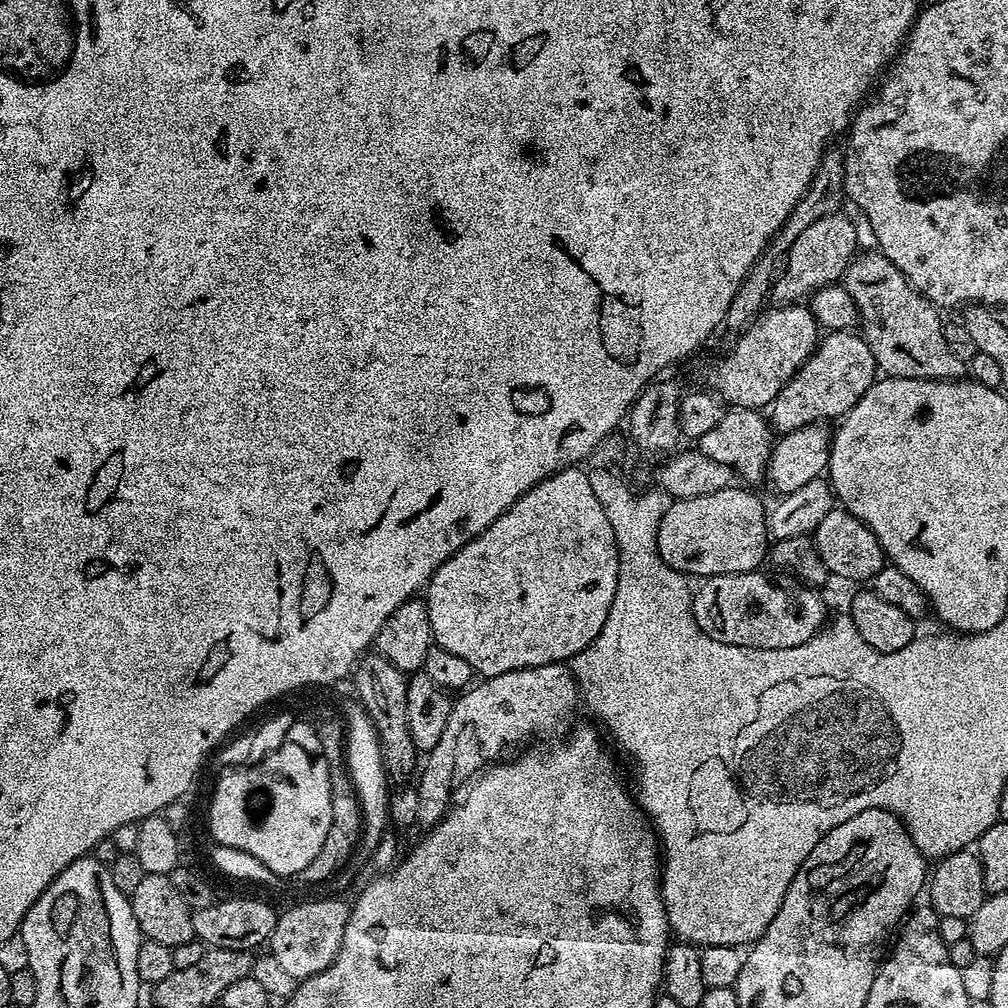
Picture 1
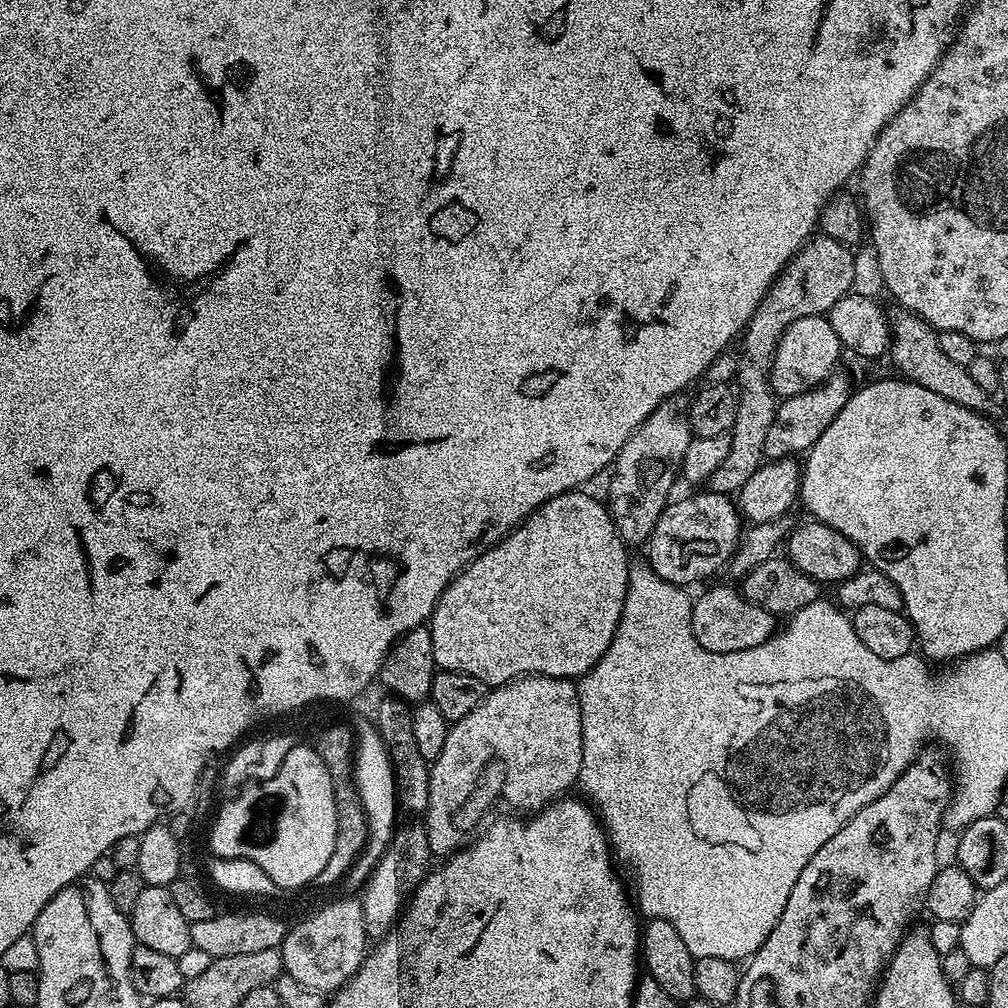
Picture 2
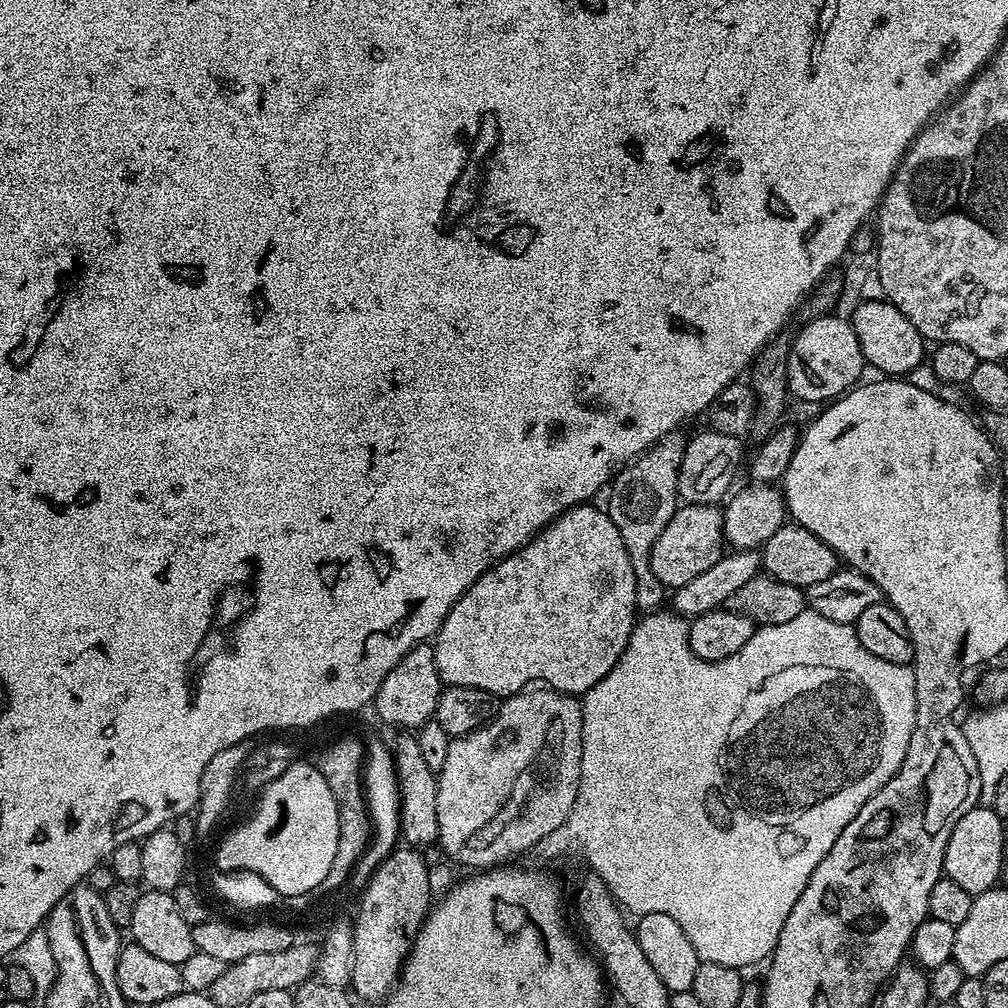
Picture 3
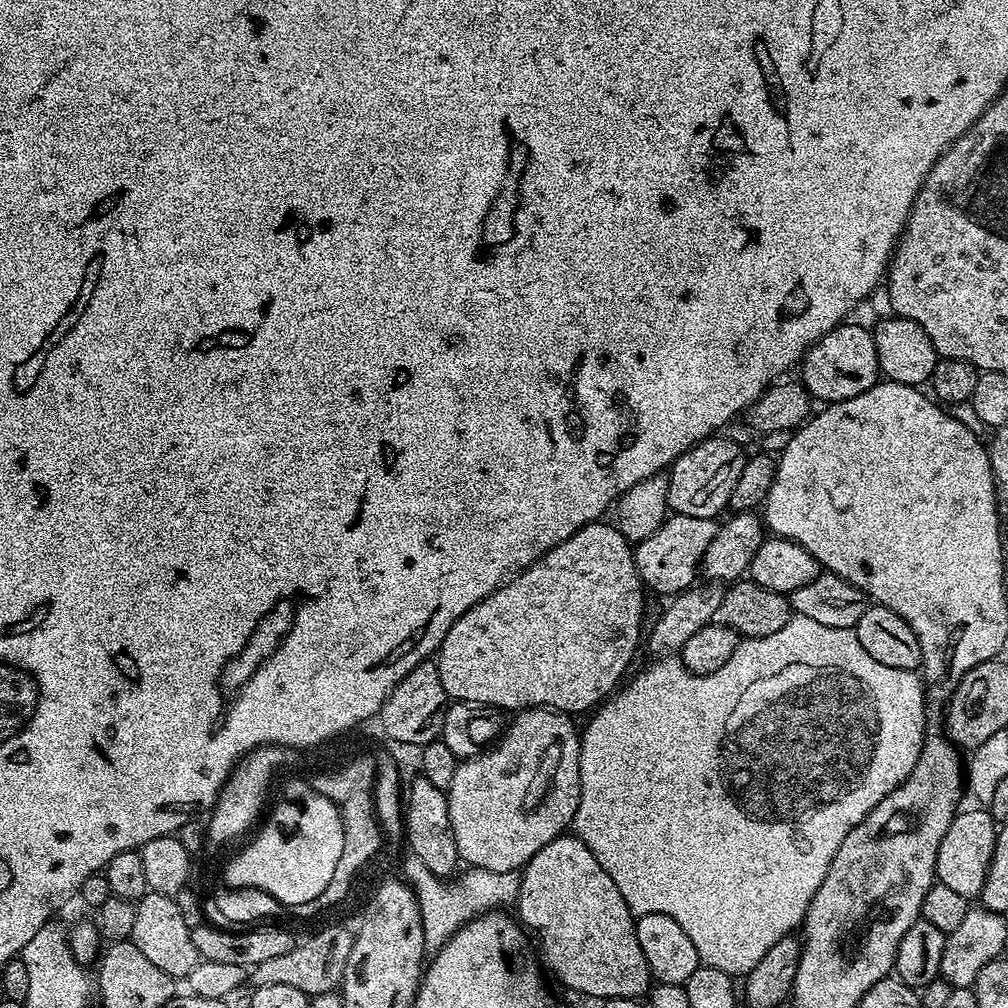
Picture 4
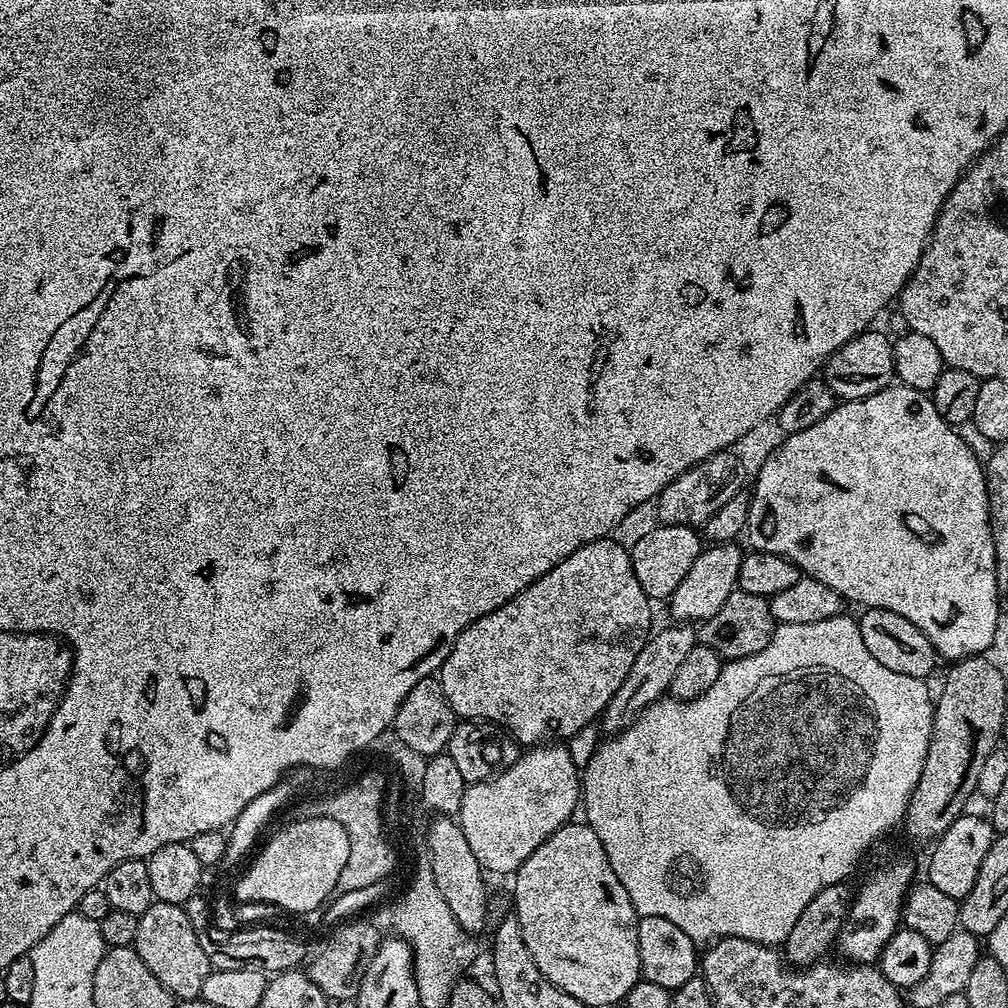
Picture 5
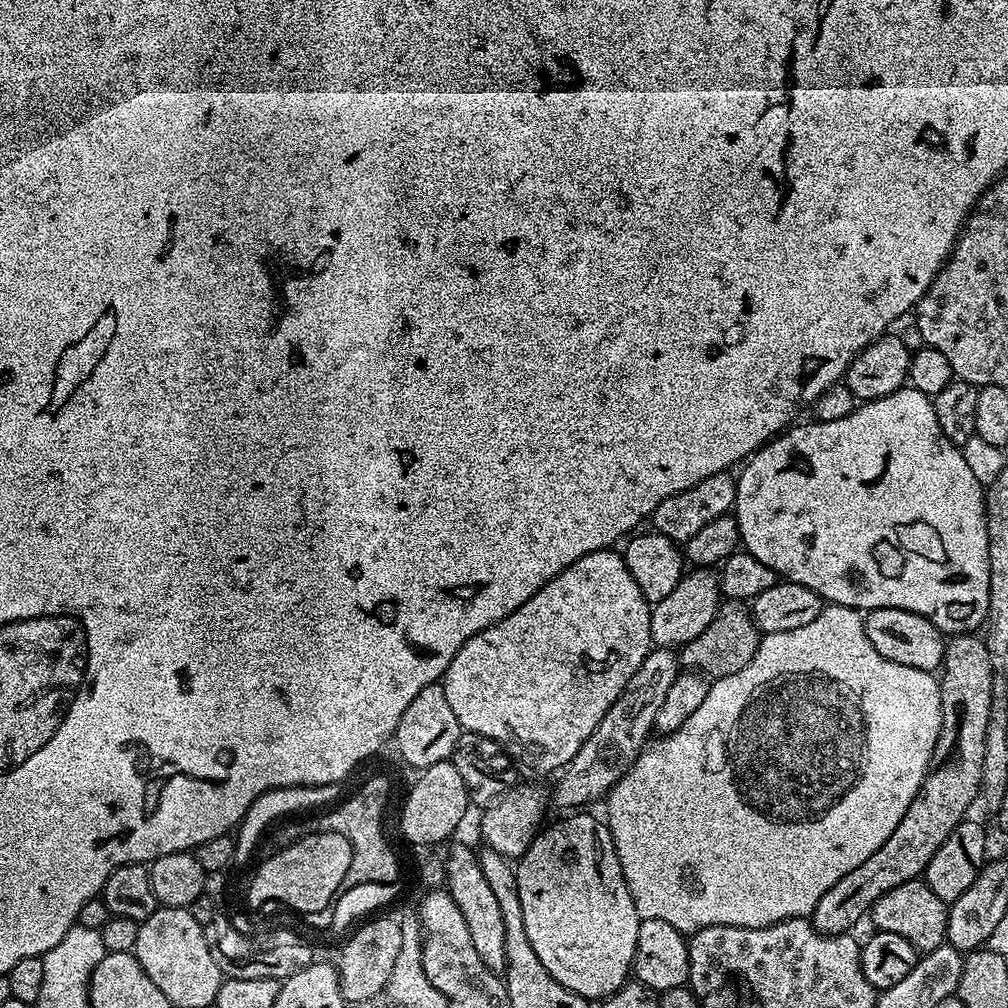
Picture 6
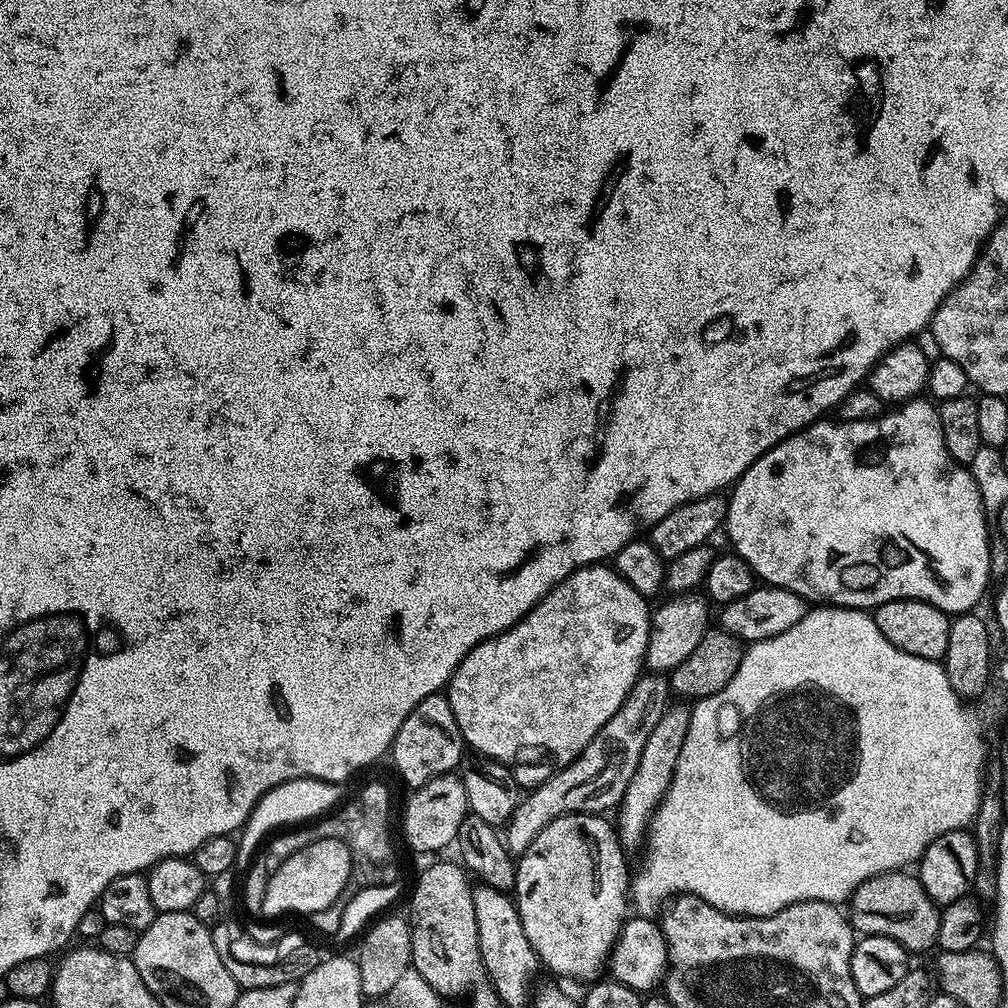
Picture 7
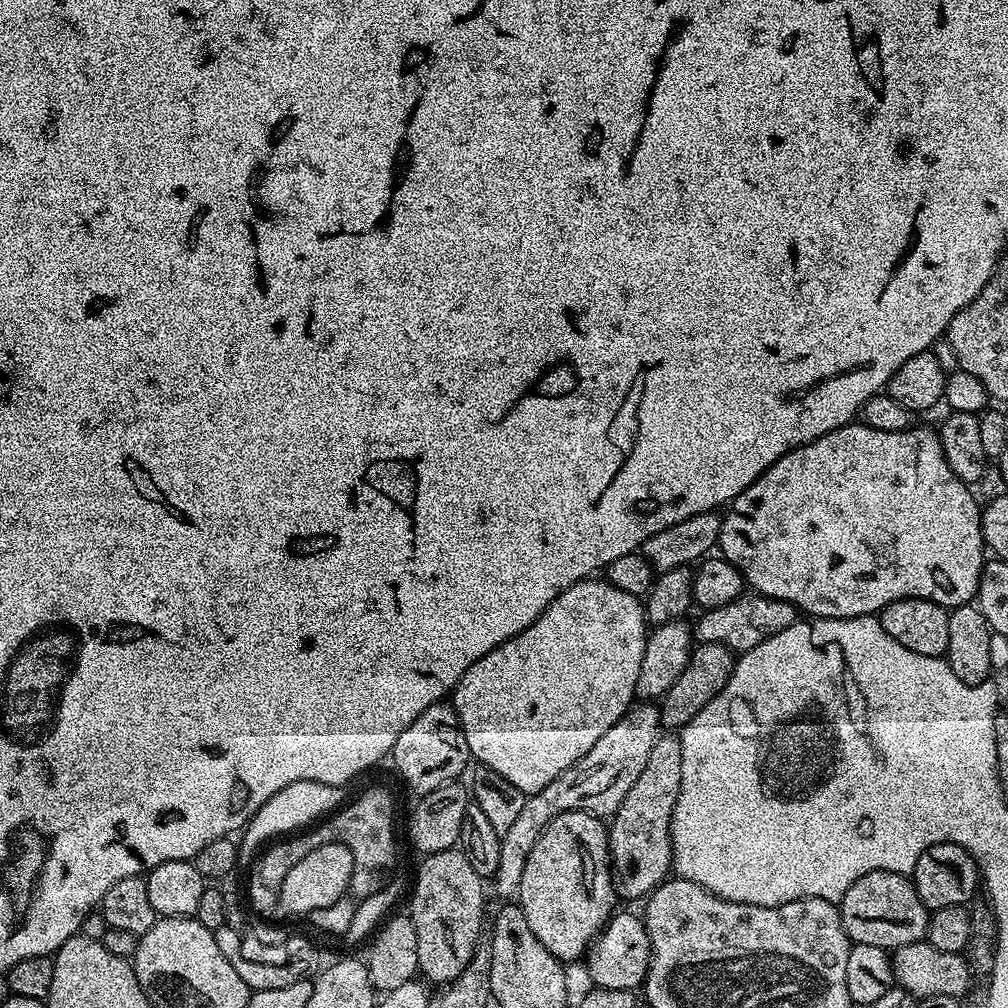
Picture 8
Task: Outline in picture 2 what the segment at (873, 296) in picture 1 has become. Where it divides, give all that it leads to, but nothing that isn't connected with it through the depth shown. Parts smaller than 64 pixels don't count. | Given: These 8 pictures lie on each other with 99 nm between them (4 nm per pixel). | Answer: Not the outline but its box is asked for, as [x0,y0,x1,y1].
[890,311,996,414]

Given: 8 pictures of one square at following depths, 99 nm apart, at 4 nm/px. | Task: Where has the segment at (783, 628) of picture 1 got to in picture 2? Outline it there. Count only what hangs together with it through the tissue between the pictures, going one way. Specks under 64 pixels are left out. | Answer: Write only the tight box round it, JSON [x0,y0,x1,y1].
[692,585,778,652]

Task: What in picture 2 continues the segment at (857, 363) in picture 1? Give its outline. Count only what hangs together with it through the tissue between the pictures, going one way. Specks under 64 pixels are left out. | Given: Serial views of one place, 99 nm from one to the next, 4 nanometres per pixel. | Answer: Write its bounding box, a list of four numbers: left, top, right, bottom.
[764,374,854,460]

